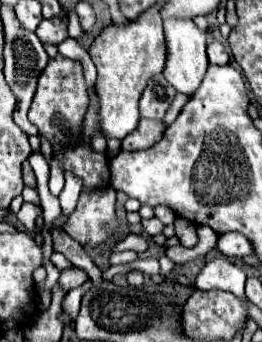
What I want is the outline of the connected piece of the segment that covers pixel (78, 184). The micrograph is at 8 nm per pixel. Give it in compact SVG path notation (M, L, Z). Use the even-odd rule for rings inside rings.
M66 173L66 185L64 185L64 189L62 189L60 197L58 197L64 215L70 215L70 211L74 211L80 193L82 193L82 181L78 181L78 177Z

